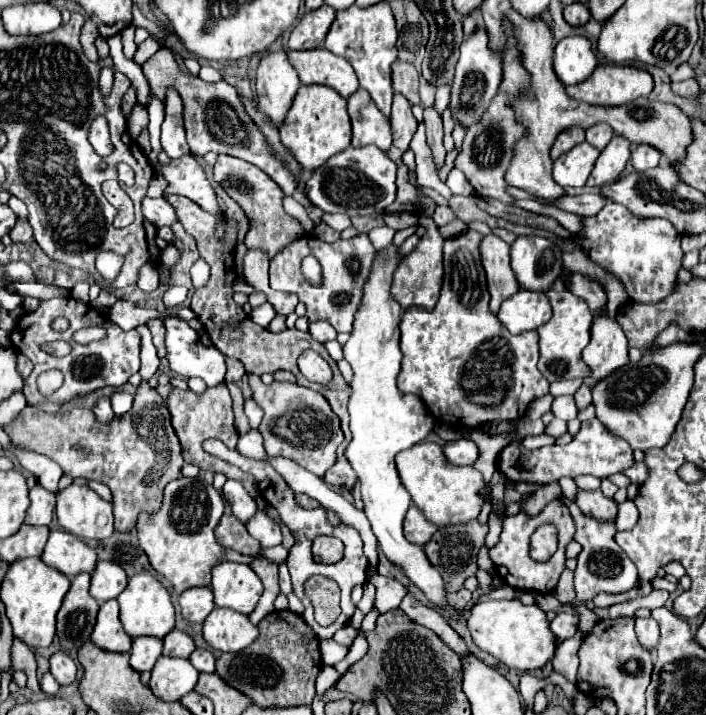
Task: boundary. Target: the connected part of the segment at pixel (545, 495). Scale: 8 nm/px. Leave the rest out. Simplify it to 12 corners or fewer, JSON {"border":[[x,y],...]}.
{"border":[[547,484],[519,500],[527,514],[535,516],[547,502],[561,496],[559,484]]}

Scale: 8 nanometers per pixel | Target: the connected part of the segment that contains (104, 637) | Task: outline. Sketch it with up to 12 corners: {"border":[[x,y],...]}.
{"border":[[117,600],[101,606],[91,642],[109,652],[129,652]]}

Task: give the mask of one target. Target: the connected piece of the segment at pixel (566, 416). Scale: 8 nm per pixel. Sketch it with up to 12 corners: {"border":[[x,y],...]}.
{"border":[[557,396],[551,412],[565,422],[577,418],[573,396]]}

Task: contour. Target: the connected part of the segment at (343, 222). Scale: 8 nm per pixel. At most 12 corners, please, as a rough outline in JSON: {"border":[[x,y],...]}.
{"border":[[325,213],[322,222],[341,232],[351,226],[343,214]]}

